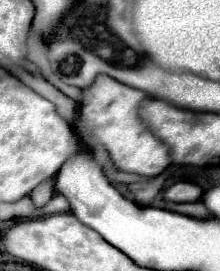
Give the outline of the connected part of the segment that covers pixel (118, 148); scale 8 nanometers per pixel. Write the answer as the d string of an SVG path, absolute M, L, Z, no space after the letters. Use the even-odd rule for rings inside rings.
M98 75L92 87L84 89L84 95L86 95L86 101L80 105L80 111L82 111L80 129L86 135L94 137L94 141L100 143L110 153L114 165L120 171L156 177L170 165L168 147L160 143L138 117L138 107L146 99L144 91L118 83L108 75Z

